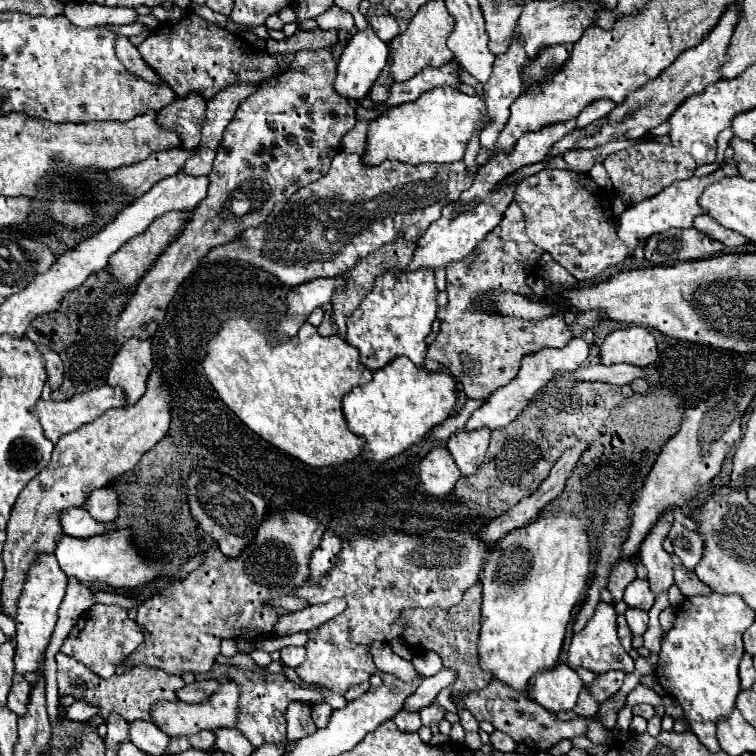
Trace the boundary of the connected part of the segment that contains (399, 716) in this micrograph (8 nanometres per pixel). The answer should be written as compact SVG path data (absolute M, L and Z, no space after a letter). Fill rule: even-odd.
M398 711L394 715L394 723L398 725L400 731L418 731L420 729L420 715L418 713L408 713L408 711Z

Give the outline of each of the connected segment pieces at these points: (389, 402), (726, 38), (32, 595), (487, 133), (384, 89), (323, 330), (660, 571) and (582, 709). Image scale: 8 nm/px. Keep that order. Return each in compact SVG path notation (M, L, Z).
M396 357L388 367L382 367L380 371L374 371L374 377L370 383L354 387L342 403L344 419L348 423L348 429L360 437L364 437L366 445L360 451L360 457L364 461L372 463L384 463L400 453L404 453L408 447L418 443L434 425L442 423L450 411L454 409L456 395L454 395L454 377L448 369L438 369L438 371L426 371L424 367L416 367L412 361L404 357Z
M736 5L728 7L728 11L720 17L718 25L710 31L710 35L704 37L704 41L700 41L696 47L690 47L686 49L664 73L660 73L656 79L648 81L644 87L640 87L638 91L634 91L632 95L628 95L628 99L614 107L614 111L608 115L608 125L600 127L596 133L592 135L586 135L584 139L578 139L576 141L576 147L578 149L592 149L592 147L600 147L604 143L612 143L612 141L620 141L620 139L640 139L644 137L650 129L658 127L660 123L664 123L672 111L690 95L696 95L696 93L702 93L706 85L710 83L716 83L720 79L720 71L718 71L718 65L724 61L724 53L726 53L726 47L730 43L730 37L732 37L732 31L736 27Z
M40 555L38 563L28 573L28 581L24 585L24 593L18 603L18 615L16 615L16 653L14 653L14 673L26 675L36 673L42 667L44 651L50 643L50 637L54 633L54 625L58 619L58 607L64 599L68 585L68 577L64 571L60 571L60 565L56 563L54 555Z
M512 43L510 45L510 49L504 53L504 55L500 55L500 57L496 57L496 61L494 61L494 69L492 69L492 77L488 79L488 83L484 83L484 103L488 105L488 111L490 111L490 119L494 119L492 121L492 125L488 125L488 129L484 129L482 133L480 133L480 153L478 153L478 165L484 165L486 161L488 161L488 151L490 151L490 147L496 143L496 137L498 137L498 133L502 131L502 127L506 125L506 121L508 121L508 117L510 117L510 105L516 101L516 97L522 93L522 89L524 89L524 85L522 85L522 79L520 79L520 67L524 65L528 61L528 57L524 55L524 49L522 49L522 45L520 43Z
M376 83L372 89L370 89L370 99L374 101L374 103L384 103L386 99L388 99L388 85L380 85L380 83Z
M326 311L326 313L324 313L324 319L322 319L320 327L318 327L318 333L320 333L322 337L330 337L330 335L336 335L336 333L338 333L338 331L336 331L336 325L334 325L334 321L332 321L332 311Z
M670 511L656 523L656 527L652 527L652 531L648 533L648 537L644 539L644 543L640 547L640 559L642 559L644 567L648 569L648 583L656 595L666 593L668 587L674 583L672 559L662 549L662 541L670 531L672 521L674 521L674 517Z
M584 687L582 691L580 691L580 697L578 697L578 703L576 703L576 707L574 707L574 711L578 713L578 715L582 715L582 717L594 717L596 713L598 713L598 701L592 697L592 693Z

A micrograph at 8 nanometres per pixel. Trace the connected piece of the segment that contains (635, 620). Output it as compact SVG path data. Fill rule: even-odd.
M628 609L626 621L628 621L632 635L644 635L648 629L648 613L644 613L642 609Z

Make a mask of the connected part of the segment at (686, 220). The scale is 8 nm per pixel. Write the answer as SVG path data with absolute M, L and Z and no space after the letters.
M732 159L726 163L726 167L714 171L710 177L706 175L706 177L690 177L690 179L684 179L684 181L674 181L672 185L668 185L668 187L666 187L664 191L660 191L658 195L642 201L642 203L636 203L636 205L626 207L626 209L622 211L622 215L618 217L618 239L628 247L628 253L634 253L634 249L638 247L638 243L646 241L646 239L648 239L650 235L654 235L654 233L666 231L666 229L670 229L670 227L682 227L682 229L692 227L692 219L694 219L696 215L704 213L702 207L698 205L698 199L700 199L702 191L704 191L708 185L712 185L712 183L724 179L724 177L730 177L730 175L738 175L736 165L734 165Z

